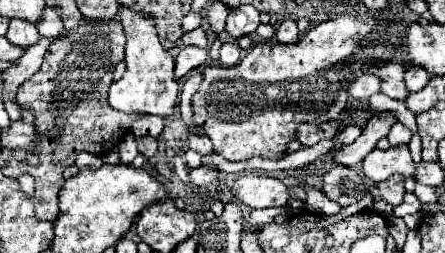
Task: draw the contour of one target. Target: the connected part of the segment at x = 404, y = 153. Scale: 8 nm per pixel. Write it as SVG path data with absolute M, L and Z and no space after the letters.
M400 146L400 148L390 148L390 150L372 150L364 162L362 162L362 170L364 176L376 186L378 182L386 180L392 174L404 174L404 176L412 176L414 174L414 160L408 152L408 146Z

